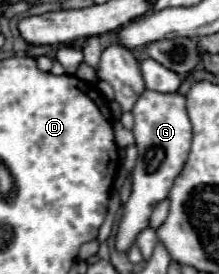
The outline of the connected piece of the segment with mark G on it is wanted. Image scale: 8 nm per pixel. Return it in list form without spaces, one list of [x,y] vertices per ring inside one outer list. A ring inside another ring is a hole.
[[[144,91],[138,103],[132,109],[134,115],[134,137],[138,147],[138,161],[132,171],[132,193],[130,199],[122,207],[122,221],[116,235],[116,249],[128,251],[140,231],[144,231],[150,223],[150,215],[154,205],[168,197],[168,191],[182,171],[190,143],[192,143],[192,125],[186,113],[186,97],[184,95],[162,95],[156,91]]]

